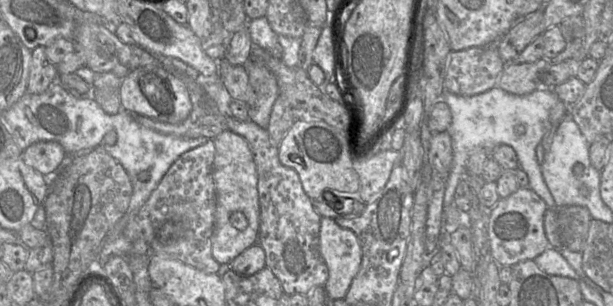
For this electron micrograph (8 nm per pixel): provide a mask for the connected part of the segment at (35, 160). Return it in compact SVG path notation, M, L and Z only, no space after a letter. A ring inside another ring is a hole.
M38 141L22 152L24 163L45 177L47 180L64 165L66 152L56 141Z

